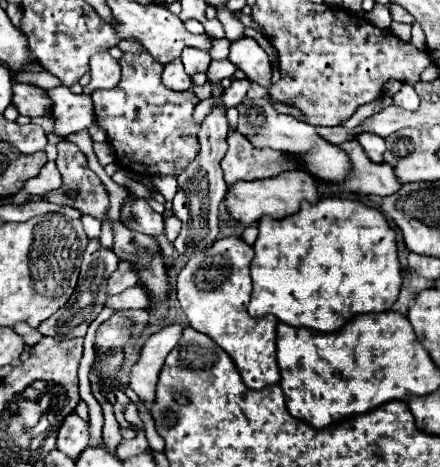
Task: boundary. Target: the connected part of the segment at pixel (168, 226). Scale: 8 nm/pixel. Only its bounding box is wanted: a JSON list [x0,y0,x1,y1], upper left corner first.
[165,215,181,241]

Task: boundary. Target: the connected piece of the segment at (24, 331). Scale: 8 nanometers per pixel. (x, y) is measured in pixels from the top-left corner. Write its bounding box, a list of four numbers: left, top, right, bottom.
[15,325,43,345]

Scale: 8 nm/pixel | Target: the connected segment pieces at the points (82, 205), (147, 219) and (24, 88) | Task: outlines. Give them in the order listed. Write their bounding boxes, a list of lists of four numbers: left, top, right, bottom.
[[43,139,109,221],[119,197,163,237],[13,83,53,117]]

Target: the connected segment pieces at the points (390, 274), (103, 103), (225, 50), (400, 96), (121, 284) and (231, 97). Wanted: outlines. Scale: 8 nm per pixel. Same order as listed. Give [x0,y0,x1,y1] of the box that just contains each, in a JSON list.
[[247,197,401,333],[91,53,199,177],[211,39,231,59],[393,83,419,111],[107,261,139,295],[219,79,251,109]]

